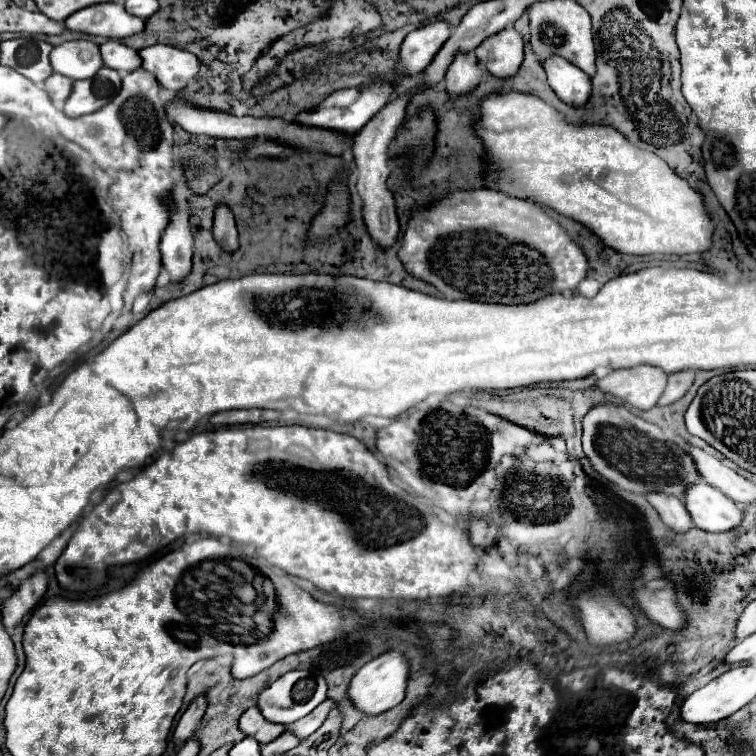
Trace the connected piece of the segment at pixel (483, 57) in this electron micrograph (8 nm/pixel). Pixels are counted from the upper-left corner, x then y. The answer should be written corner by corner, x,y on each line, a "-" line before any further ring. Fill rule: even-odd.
507,27
507,31
487,37
475,49
475,57
489,75
509,79
519,71
523,61
523,39
513,27

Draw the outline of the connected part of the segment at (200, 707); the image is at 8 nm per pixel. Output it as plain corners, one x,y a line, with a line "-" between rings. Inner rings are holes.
199,695
199,697
195,697
195,699
191,701
191,705
187,707
187,711
183,713
183,717
181,717
179,723
177,723
177,729
175,729
175,735
173,735
175,743
187,741
189,735
195,733
199,721
201,721
201,715
205,713
205,707
207,707
205,695

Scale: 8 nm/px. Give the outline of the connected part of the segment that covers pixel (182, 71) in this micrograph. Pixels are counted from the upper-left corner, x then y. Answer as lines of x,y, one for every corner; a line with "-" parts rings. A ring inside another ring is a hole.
151,45
139,51
143,69
153,73
161,87
169,91
185,89
187,81
199,71
199,59
183,49
171,45

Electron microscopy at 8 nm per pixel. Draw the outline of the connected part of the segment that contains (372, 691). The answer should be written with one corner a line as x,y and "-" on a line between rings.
387,651
359,669
359,673
351,679
347,693
361,711
369,715
379,715
393,709
405,699
407,681
409,681
409,659
405,659
401,651

